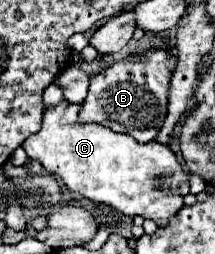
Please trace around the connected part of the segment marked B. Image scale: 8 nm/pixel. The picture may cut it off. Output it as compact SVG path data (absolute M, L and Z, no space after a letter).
M146 49L128 53L90 79L88 97L82 103L78 119L82 123L100 123L112 131L126 133L138 143L148 143L158 135L166 115L166 99L170 75L174 71L174 55L166 49Z

